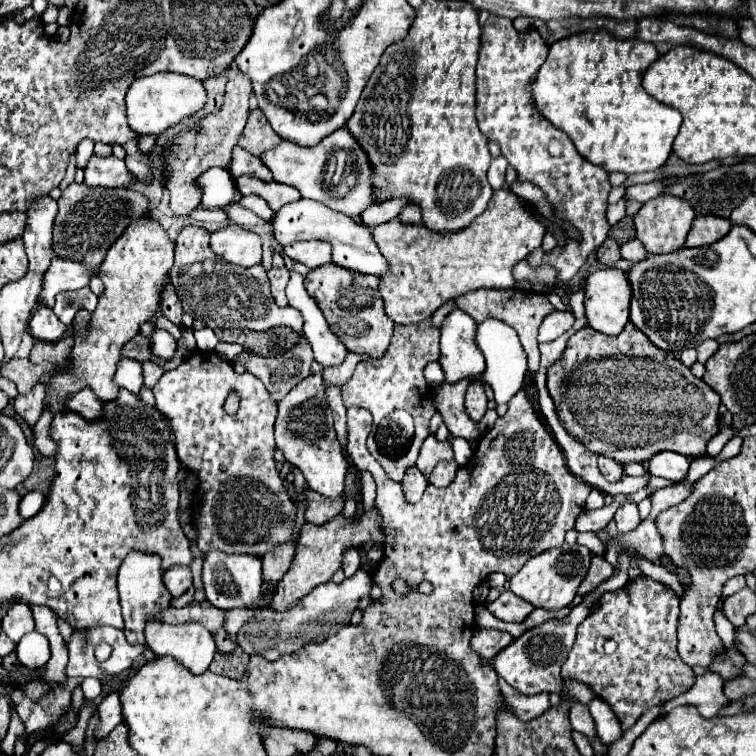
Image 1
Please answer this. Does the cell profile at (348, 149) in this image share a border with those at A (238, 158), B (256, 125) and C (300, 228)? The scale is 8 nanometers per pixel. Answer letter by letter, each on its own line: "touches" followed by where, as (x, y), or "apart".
A: touches (267, 167)
B: touches (272, 147)
C: touches (329, 208)

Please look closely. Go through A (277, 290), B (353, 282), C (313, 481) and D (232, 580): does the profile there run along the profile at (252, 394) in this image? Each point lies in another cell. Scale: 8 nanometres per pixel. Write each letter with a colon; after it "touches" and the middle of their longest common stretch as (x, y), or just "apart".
A: apart
B: apart
C: touches (273, 426)
D: touches (232, 553)

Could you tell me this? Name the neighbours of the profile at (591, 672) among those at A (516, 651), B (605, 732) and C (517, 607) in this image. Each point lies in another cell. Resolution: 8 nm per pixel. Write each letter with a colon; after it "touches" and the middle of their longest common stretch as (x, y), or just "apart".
A: touches (582, 621)
B: touches (612, 712)
C: apart

